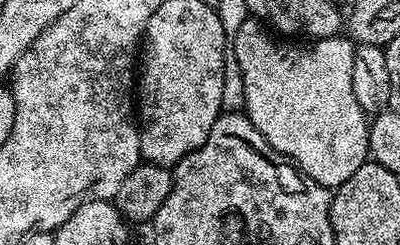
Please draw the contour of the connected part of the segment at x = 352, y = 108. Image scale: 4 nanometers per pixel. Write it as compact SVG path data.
M258 20L244 22L233 35L233 51L237 58L237 64L241 68L241 76L245 80L245 113L248 120L257 128L257 132L261 132L261 136L265 136L265 140L269 140L269 144L278 154L294 162L304 174L308 174L317 184L328 188L338 188L341 184L345 184L345 180L349 180L349 176L353 176L353 172L357 172L357 168L361 168L363 162L368 161L371 149L368 115L364 114L361 104L357 104L357 96L353 96L353 56L355 55L356 43L347 36L321 38L307 44L311 46L290 46L287 42L290 41L280 40L264 23Z

